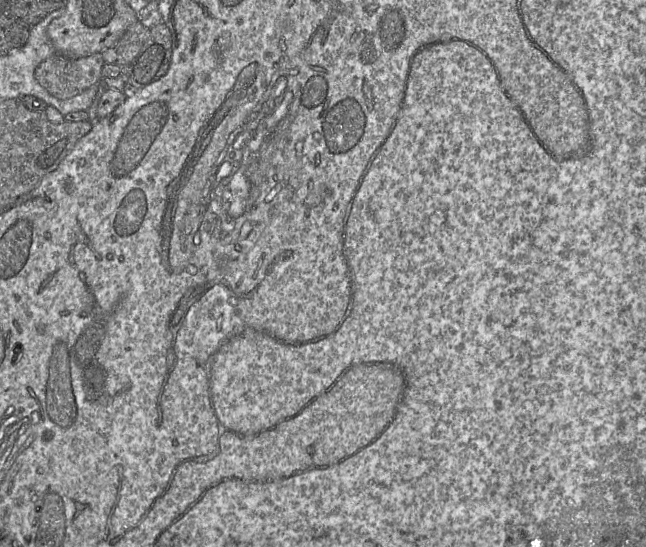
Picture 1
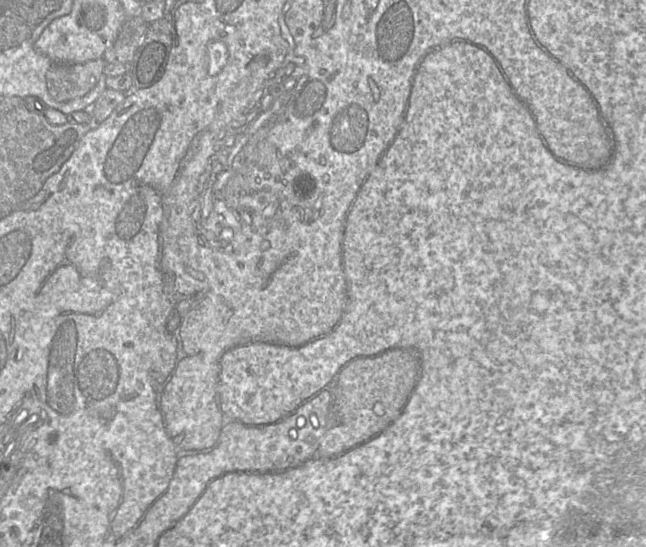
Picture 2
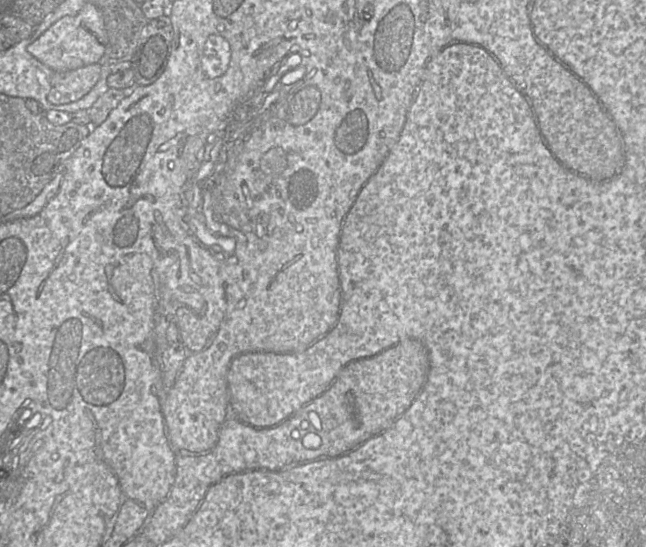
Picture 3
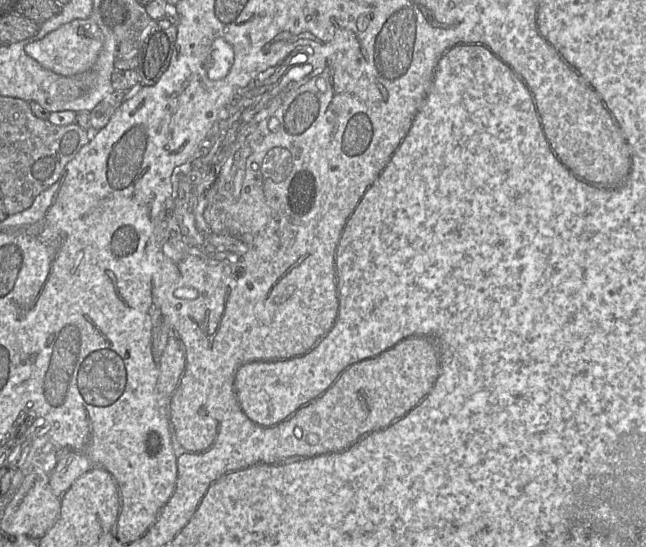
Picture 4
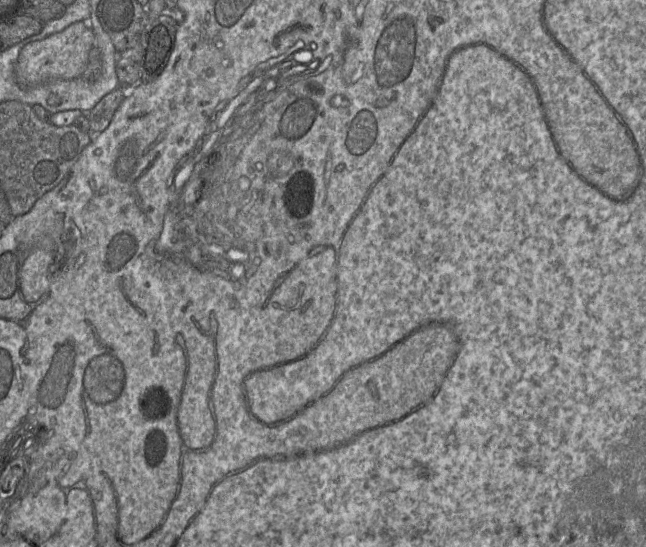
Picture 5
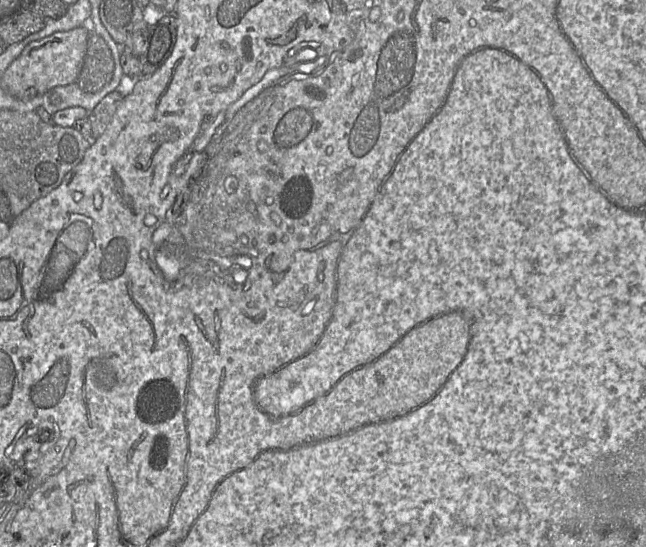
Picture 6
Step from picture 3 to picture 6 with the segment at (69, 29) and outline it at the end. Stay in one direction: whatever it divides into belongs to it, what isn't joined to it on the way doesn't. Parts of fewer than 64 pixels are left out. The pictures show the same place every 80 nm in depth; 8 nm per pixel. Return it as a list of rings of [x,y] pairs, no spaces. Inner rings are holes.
[[[89,25],[55,32],[31,42],[4,72],[1,80],[2,88],[16,99],[29,101],[54,87],[77,83],[84,64],[88,35]]]

